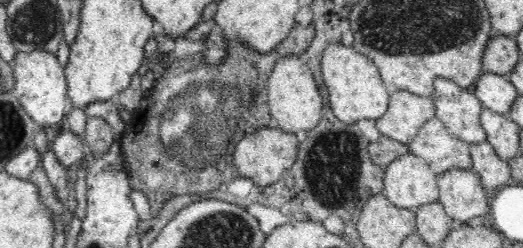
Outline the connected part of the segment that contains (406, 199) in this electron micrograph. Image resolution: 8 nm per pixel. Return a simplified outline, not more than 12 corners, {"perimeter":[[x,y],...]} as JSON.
{"perimeter":[[408,152],[385,167],[382,194],[402,209],[438,202],[437,175]]}

